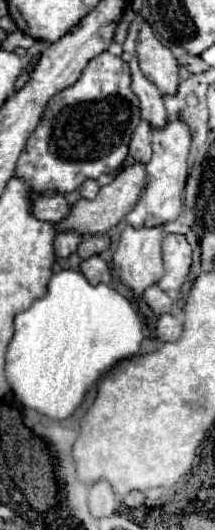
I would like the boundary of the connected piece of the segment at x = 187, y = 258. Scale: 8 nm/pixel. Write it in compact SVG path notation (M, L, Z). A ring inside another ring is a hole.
M166 234L162 242L162 252L164 252L164 276L160 278L158 286L164 292L180 290L192 264L192 248L182 234Z

